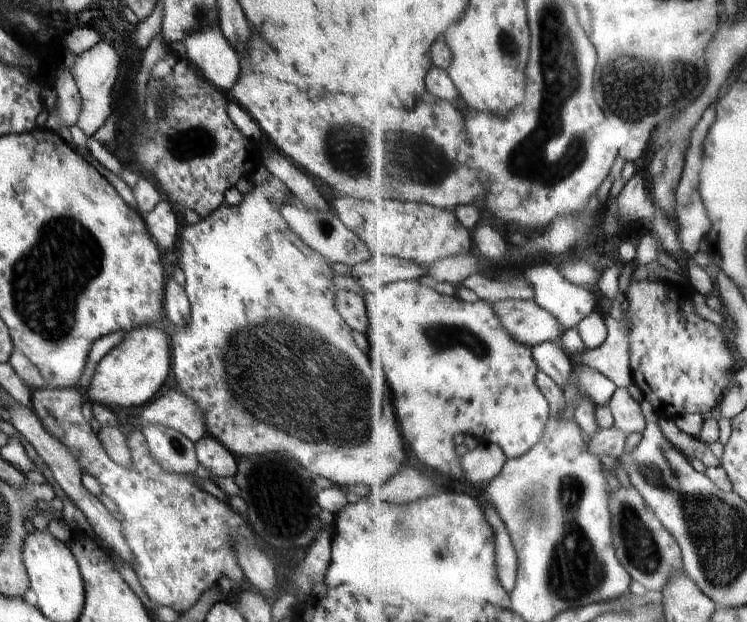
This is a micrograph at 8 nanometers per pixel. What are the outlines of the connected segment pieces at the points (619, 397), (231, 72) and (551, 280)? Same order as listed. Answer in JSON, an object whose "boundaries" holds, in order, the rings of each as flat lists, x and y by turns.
{"boundaries":[[[619,388,611,402,612,412,616,418,616,428,628,435,634,432,643,433,650,424,643,404,636,401,628,388]],[[216,24,186,34,182,44,186,46,186,59,208,82,225,93,234,88,240,74,238,54]],[[541,262,534,264,534,266,528,265,523,269,521,274,534,284,537,303,544,306,546,310,550,310,556,316,556,320,560,322,562,336,558,336,554,340,556,344,564,344,564,336,570,329,578,327,582,320,588,318,588,316,592,316,596,311,601,311,601,307,603,307,603,304,599,303,598,294,593,289,584,288,568,280,553,262]]]}

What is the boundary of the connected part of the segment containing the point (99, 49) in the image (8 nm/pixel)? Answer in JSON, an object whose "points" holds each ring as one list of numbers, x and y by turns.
{"points":[[102,41,92,46,90,50,78,54,74,60,71,73,80,94,80,112,76,126,88,137,98,132,98,128,102,128,106,124,106,120,114,111,112,96,116,93,116,78,118,78,120,66,122,66,122,60,114,47]]}

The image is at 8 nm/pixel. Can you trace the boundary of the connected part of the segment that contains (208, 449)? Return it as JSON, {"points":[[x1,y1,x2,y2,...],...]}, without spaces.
{"points":[[207,434,194,444,198,464,214,476,233,477,237,471,236,457,214,437]]}

